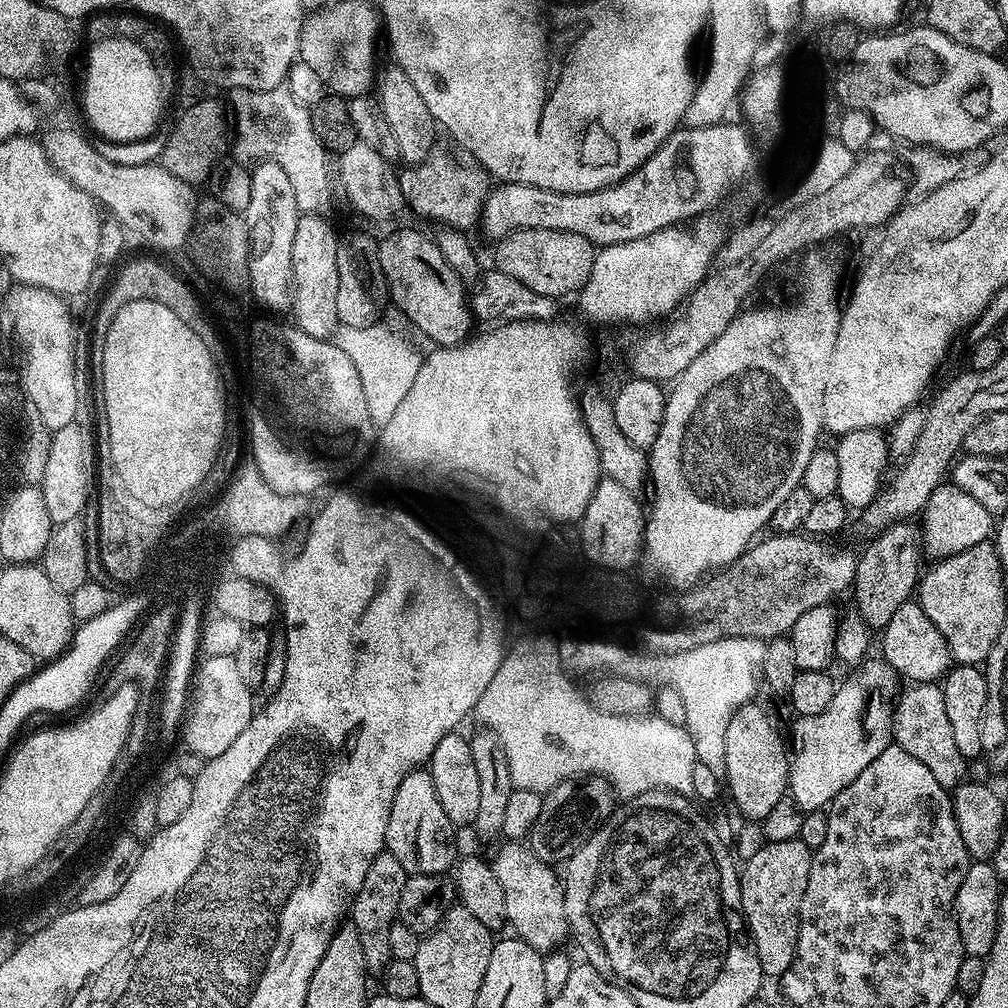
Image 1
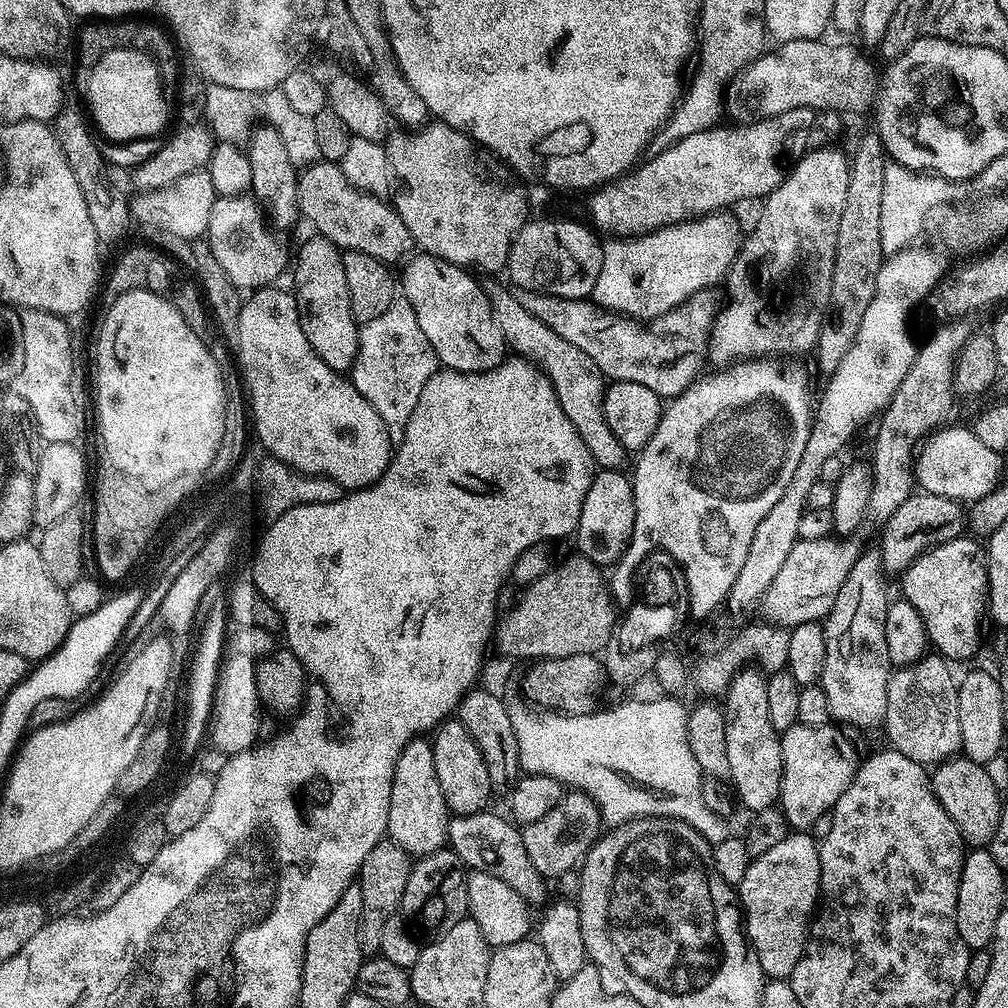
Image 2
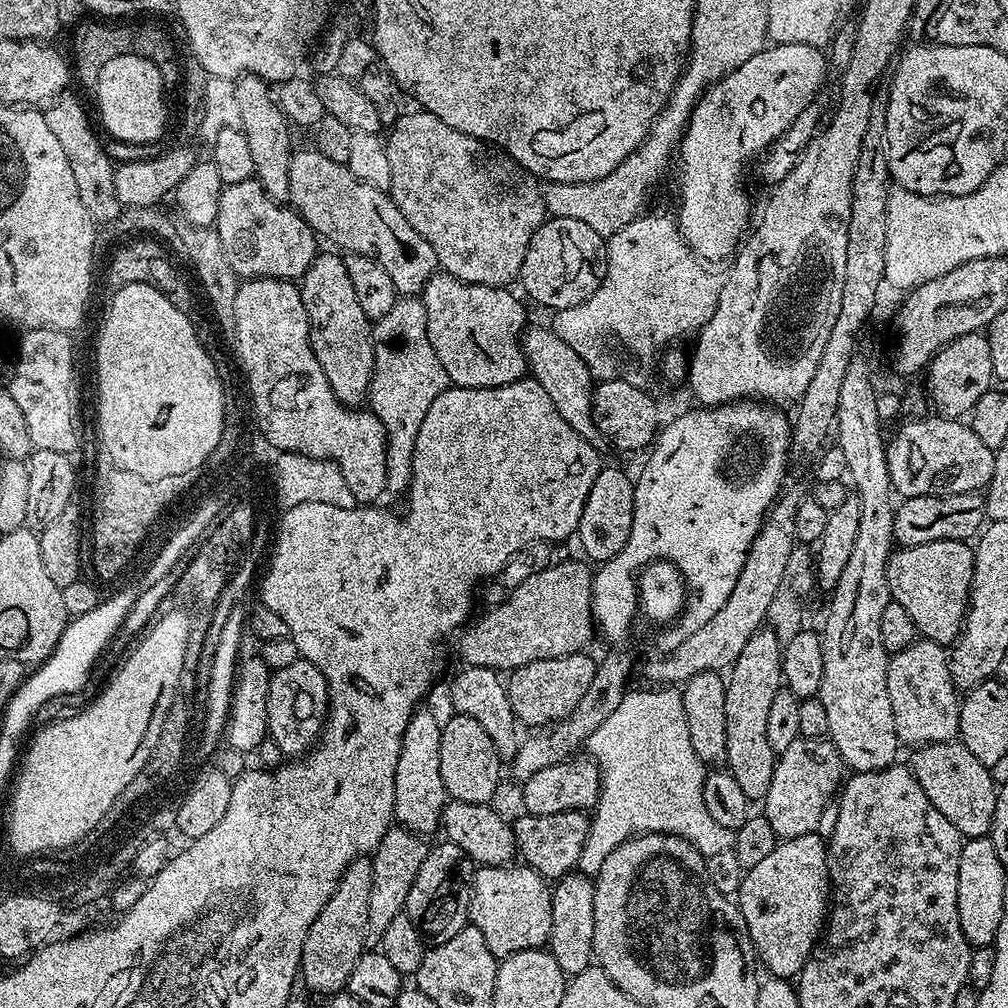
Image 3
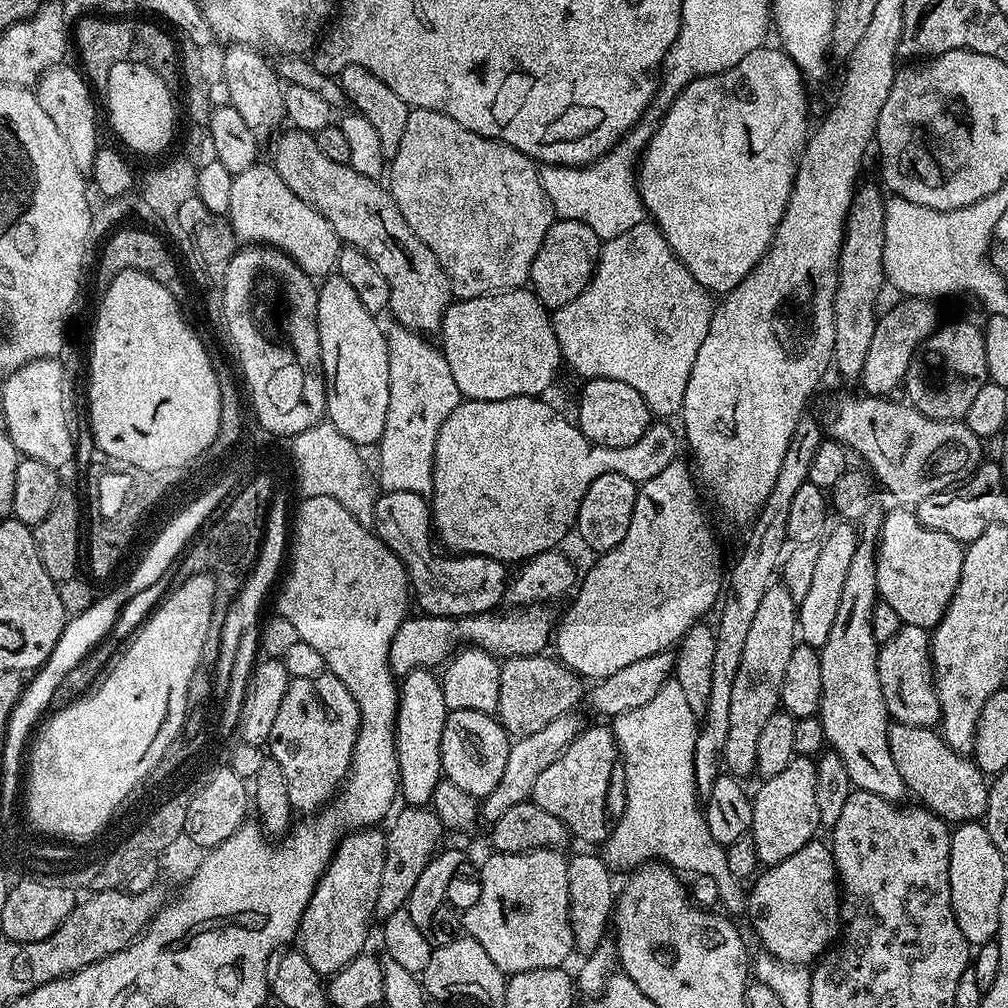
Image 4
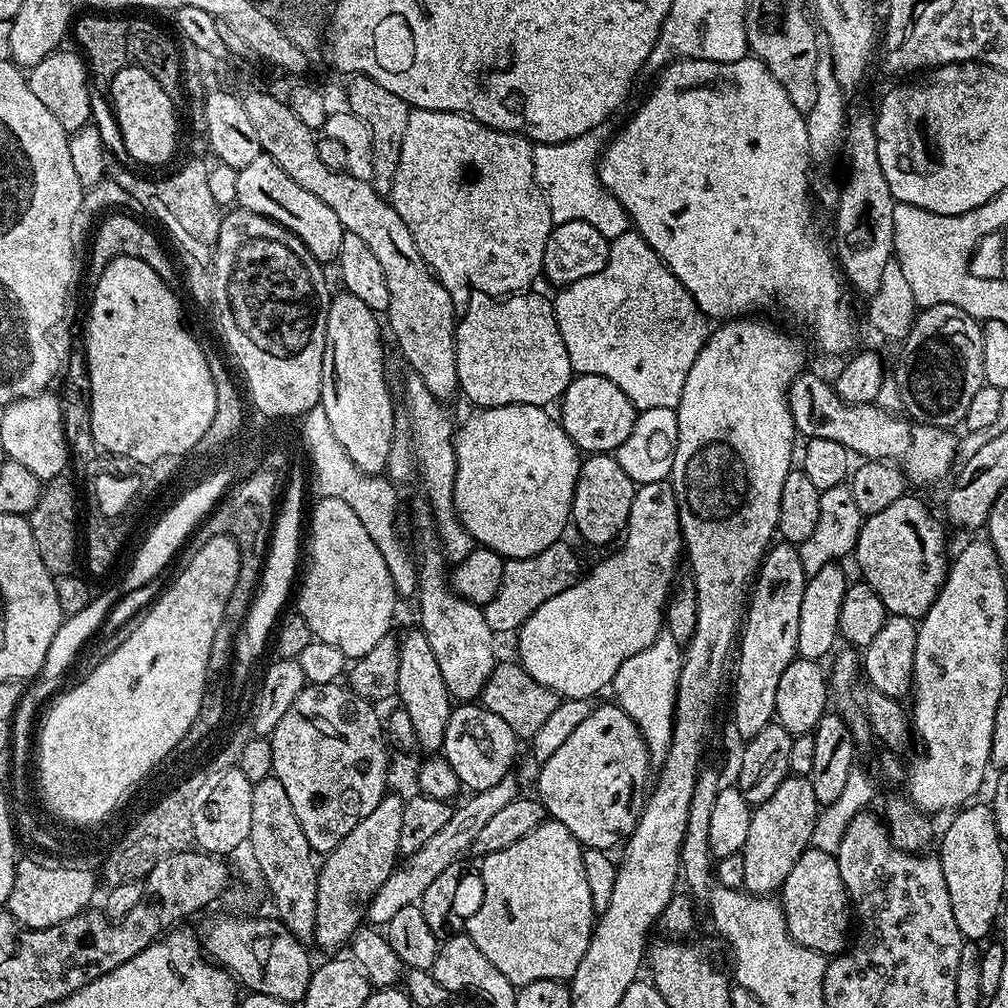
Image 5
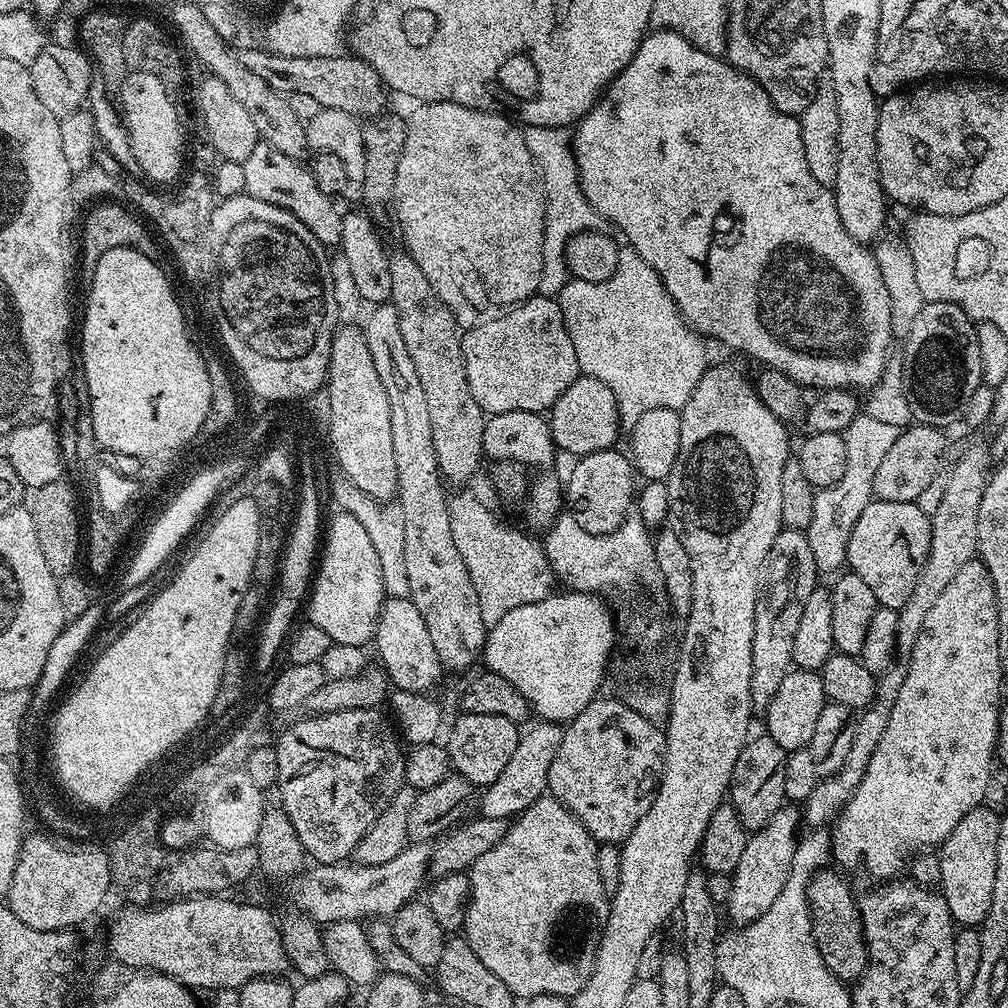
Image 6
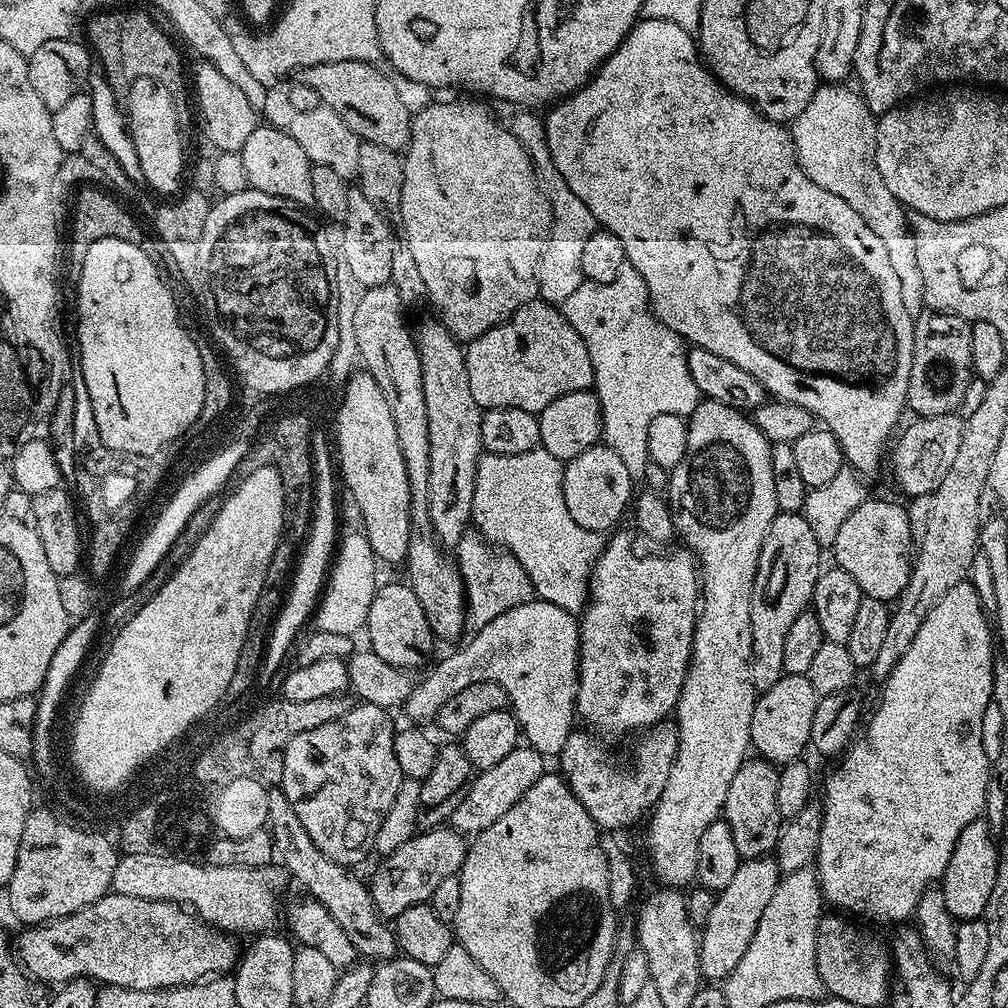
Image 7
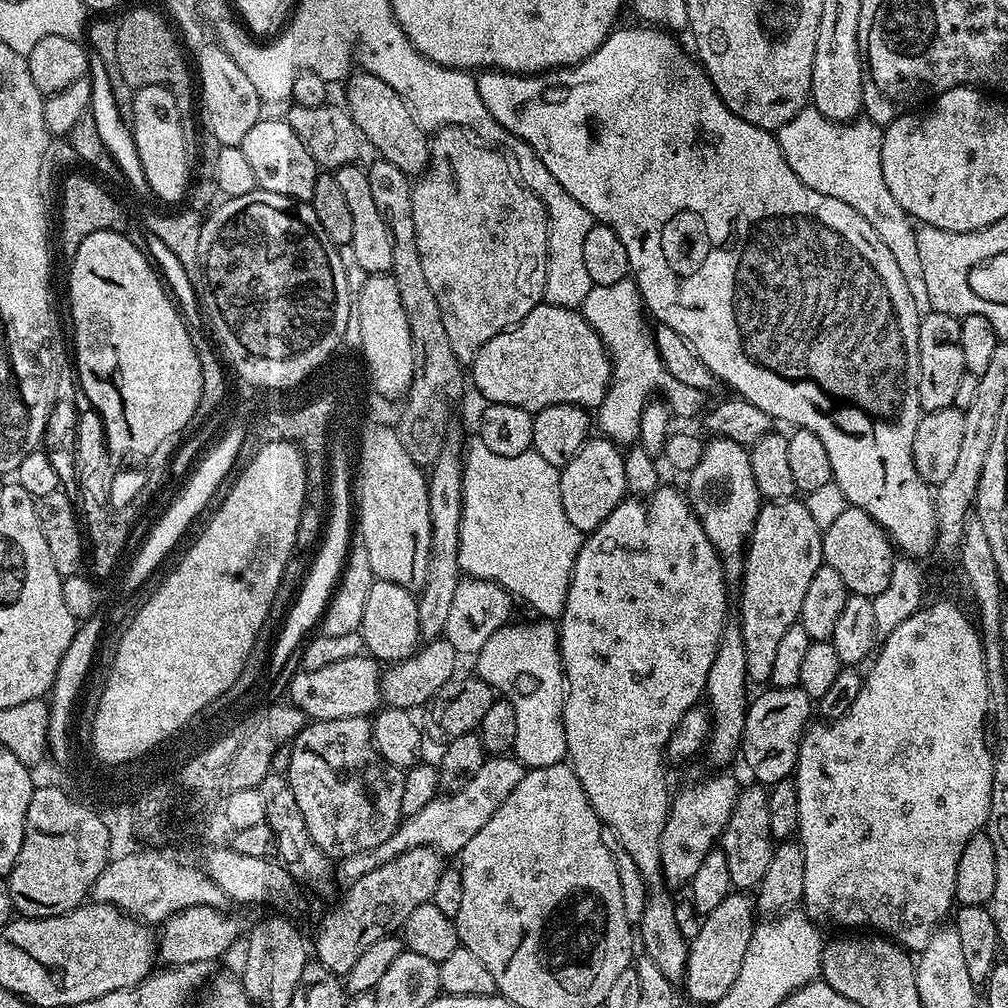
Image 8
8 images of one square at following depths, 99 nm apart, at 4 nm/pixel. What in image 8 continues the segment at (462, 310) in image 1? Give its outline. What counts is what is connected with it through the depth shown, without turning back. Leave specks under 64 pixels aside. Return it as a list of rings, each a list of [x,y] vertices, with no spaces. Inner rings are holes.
[[[541,302],[534,310],[530,310],[530,314],[526,314],[526,318],[522,318],[520,324],[516,324],[513,328],[509,328],[507,332],[490,338],[490,342],[486,342],[486,346],[482,346],[482,350],[478,350],[478,354],[472,359],[470,365],[471,387],[473,384],[473,386],[485,396],[485,401],[493,404],[505,404],[506,406],[518,406],[522,410],[526,410],[533,414],[540,412],[546,406],[558,406],[559,404],[577,404],[579,408],[585,410],[599,409],[602,398],[606,398],[606,390],[611,382],[612,361],[608,358],[608,350],[605,348],[602,338],[598,338],[598,334],[590,326],[590,322],[586,322],[583,311],[574,308],[554,306],[547,302]]]

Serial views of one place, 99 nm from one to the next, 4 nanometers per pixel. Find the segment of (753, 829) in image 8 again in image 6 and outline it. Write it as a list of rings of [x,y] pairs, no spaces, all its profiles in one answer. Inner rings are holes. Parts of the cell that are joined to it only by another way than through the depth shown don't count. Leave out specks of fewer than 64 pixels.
[[[767,734],[753,735],[744,745],[742,754],[738,754],[738,762],[734,762],[732,771],[730,803],[749,833],[766,826],[776,811],[785,807],[784,767],[787,757],[788,753],[782,750],[782,746]]]

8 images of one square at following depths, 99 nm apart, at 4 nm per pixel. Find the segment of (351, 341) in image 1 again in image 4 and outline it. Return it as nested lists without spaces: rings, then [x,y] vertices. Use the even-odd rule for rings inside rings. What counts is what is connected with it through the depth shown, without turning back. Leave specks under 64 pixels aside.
[[[392,326],[387,329],[388,357],[390,358],[390,406],[386,410],[386,426],[382,430],[382,438],[378,445],[380,461],[374,468],[374,476],[384,492],[413,491],[427,497],[434,482],[434,446],[438,442],[438,430],[442,430],[442,422],[455,408],[462,403],[458,386],[454,386],[454,374],[450,374],[450,366],[446,366],[444,353],[431,339],[421,333]]]

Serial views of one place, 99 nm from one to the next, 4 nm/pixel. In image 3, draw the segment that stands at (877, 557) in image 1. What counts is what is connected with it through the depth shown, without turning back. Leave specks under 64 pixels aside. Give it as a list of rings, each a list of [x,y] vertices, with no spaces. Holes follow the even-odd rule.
[[[980,492],[945,496],[910,496],[901,499],[894,508],[892,539],[897,545],[906,548],[935,540],[971,541],[985,527],[984,502],[985,497]]]

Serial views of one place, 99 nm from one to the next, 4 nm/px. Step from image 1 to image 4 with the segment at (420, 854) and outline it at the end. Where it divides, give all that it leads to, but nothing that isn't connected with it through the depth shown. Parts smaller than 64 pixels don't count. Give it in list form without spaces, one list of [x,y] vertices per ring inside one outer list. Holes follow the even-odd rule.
[[[416,668],[399,681],[400,704],[396,707],[396,769],[400,771],[398,792],[409,805],[424,806],[442,778],[442,726],[448,707],[442,694],[441,677],[427,668]]]

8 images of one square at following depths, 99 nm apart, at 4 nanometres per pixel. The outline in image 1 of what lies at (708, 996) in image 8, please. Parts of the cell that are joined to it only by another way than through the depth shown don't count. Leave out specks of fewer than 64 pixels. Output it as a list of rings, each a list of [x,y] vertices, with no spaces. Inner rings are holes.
[[[883,658],[867,659],[855,672],[857,672],[845,684],[841,683],[834,694],[834,702],[822,710],[822,714],[810,714],[809,716],[796,716],[792,724],[792,740],[790,736],[790,759],[788,761],[788,792],[790,798],[800,807],[801,812],[815,812],[827,809],[832,799],[882,750],[886,750],[892,740],[892,710],[894,701],[898,695],[898,677],[894,669]]]

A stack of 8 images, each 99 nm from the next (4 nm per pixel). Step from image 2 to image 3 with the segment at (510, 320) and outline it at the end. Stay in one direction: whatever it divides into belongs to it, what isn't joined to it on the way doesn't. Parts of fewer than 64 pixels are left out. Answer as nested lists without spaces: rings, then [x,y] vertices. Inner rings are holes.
[[[546,326],[527,327],[521,335],[521,344],[531,377],[536,379],[549,395],[558,414],[579,436],[589,440],[595,448],[603,449],[606,441],[593,418],[593,390],[596,384],[586,362]]]

